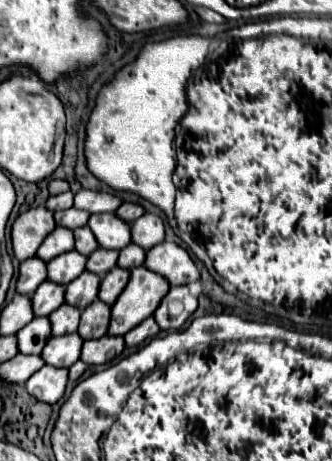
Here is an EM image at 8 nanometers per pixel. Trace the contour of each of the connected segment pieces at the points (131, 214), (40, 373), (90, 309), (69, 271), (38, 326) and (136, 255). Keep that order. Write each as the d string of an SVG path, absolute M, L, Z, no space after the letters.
M125 202L125 204L121 204L121 208L117 208L117 216L127 222L135 222L143 214L145 214L145 208L139 204L131 204L131 202Z
M45 364L41 370L37 370L37 374L33 374L27 380L27 390L37 400L55 404L65 394L67 380L69 380L67 368L55 368Z
M95 300L91 302L83 314L81 314L81 324L79 324L79 334L89 340L89 338L101 338L109 330L109 320L111 320L111 306Z
M77 250L65 252L65 254L47 262L49 280L67 286L71 280L75 280L85 270L85 264L87 264L87 256L79 254Z
M33 318L25 328L17 332L19 352L21 354L41 354L45 344L51 338L51 324L49 318Z
M137 244L125 246L121 250L121 254L119 254L119 260L117 260L117 266L127 268L127 270L143 266L143 264L145 264L145 250L141 246L137 246Z

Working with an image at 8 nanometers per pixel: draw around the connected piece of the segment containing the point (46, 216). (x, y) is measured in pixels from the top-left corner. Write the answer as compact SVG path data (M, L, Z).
M37 206L37 208L29 208L27 212L23 212L11 230L11 238L13 238L13 252L17 256L17 260L25 260L35 256L37 248L41 246L41 242L45 240L47 234L51 234L51 230L55 228L55 212L49 210L47 206Z

